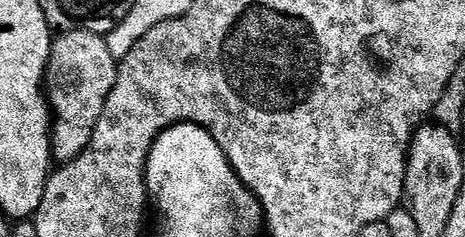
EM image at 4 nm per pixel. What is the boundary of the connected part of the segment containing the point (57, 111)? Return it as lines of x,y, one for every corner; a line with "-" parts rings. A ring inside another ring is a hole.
85,29
61,32
52,42
45,73
46,96
50,106
52,135
51,160
72,161
90,143
94,127
104,113
104,104
116,82
118,58
110,55
107,40

